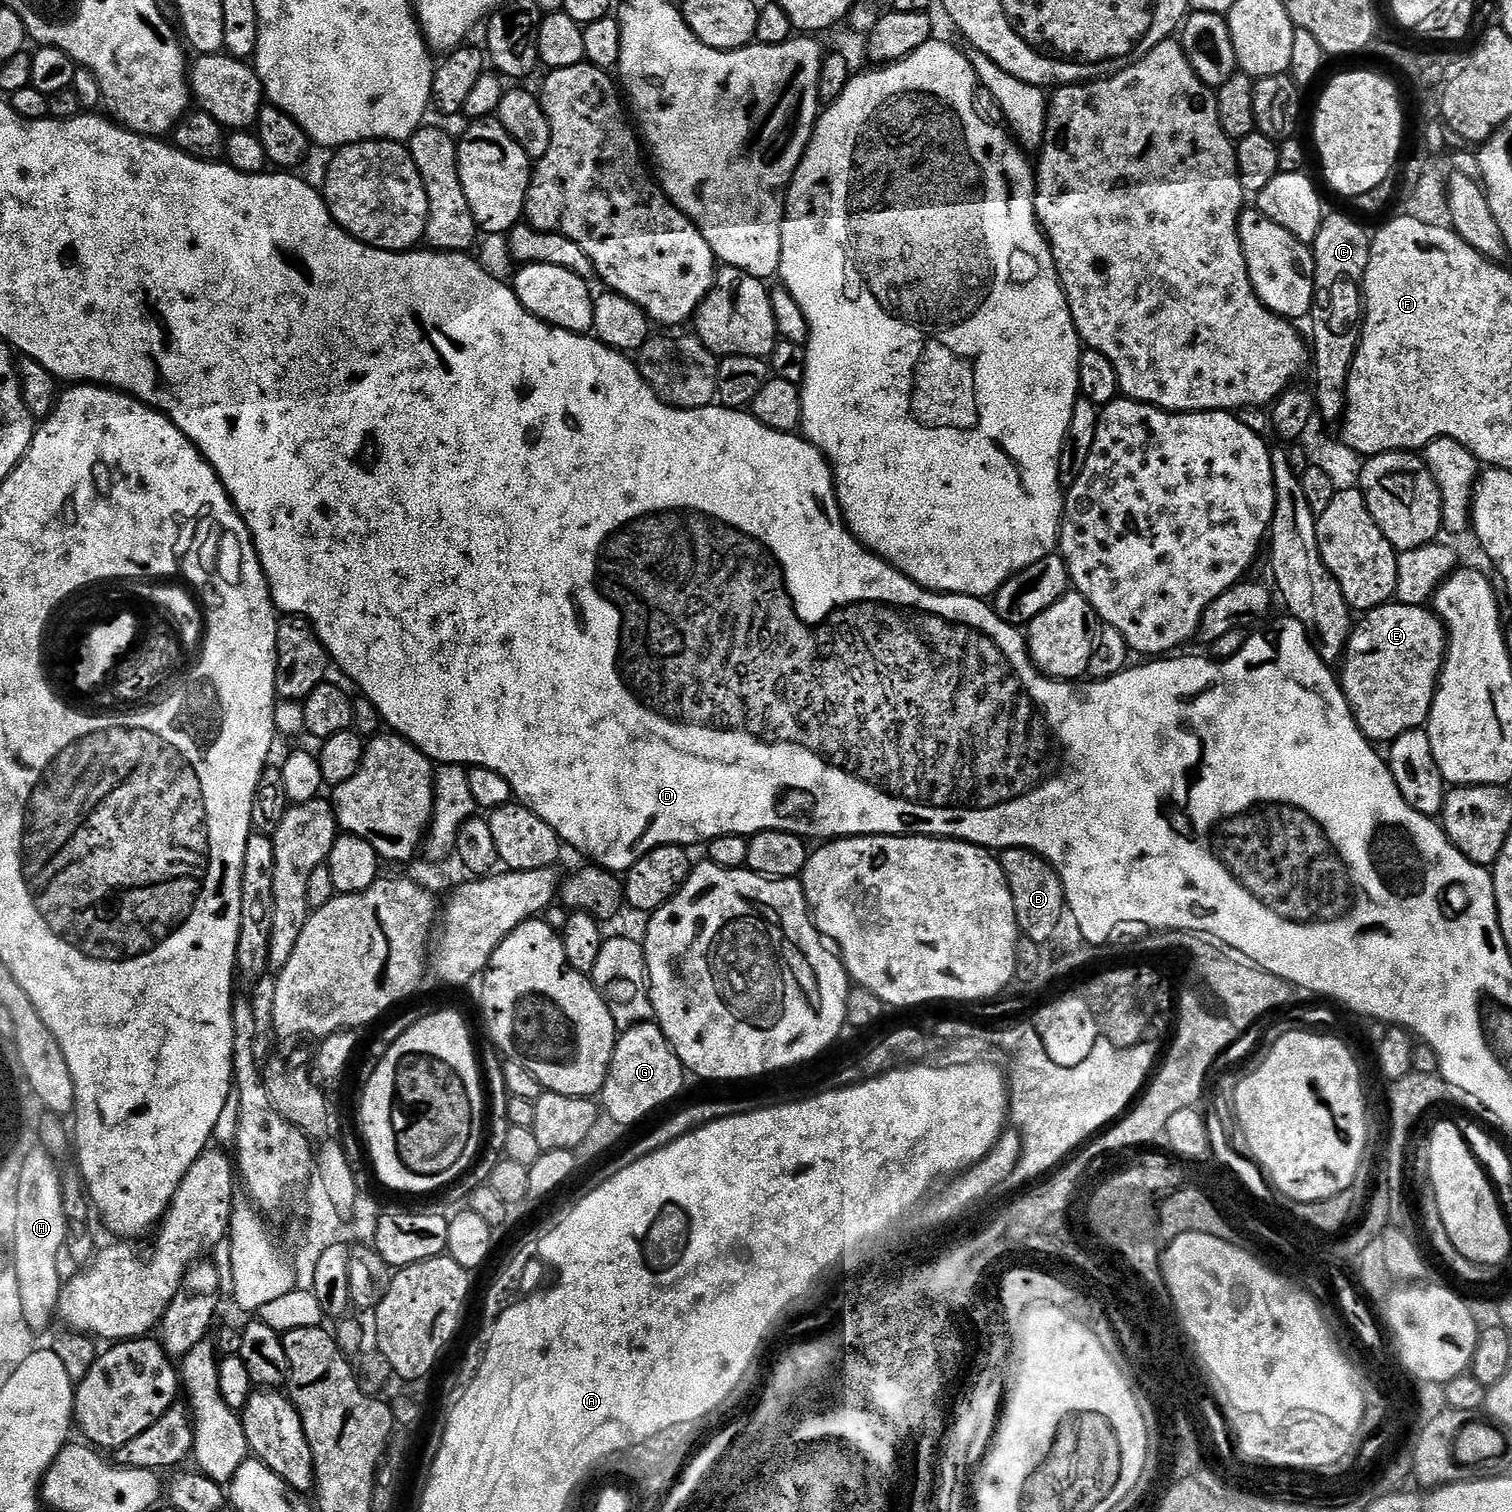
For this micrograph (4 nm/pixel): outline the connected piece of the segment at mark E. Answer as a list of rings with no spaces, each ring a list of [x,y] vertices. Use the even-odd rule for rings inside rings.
[[[1399,602],[1371,608],[1369,612],[1363,613],[1361,620],[1364,621],[1361,624],[1359,621],[1353,627],[1352,635],[1348,638],[1348,647],[1344,649],[1338,679],[1360,733],[1373,742],[1391,742],[1402,734],[1427,725],[1432,699],[1436,693],[1436,682],[1444,666],[1446,633],[1435,611],[1424,606],[1404,605]]]

